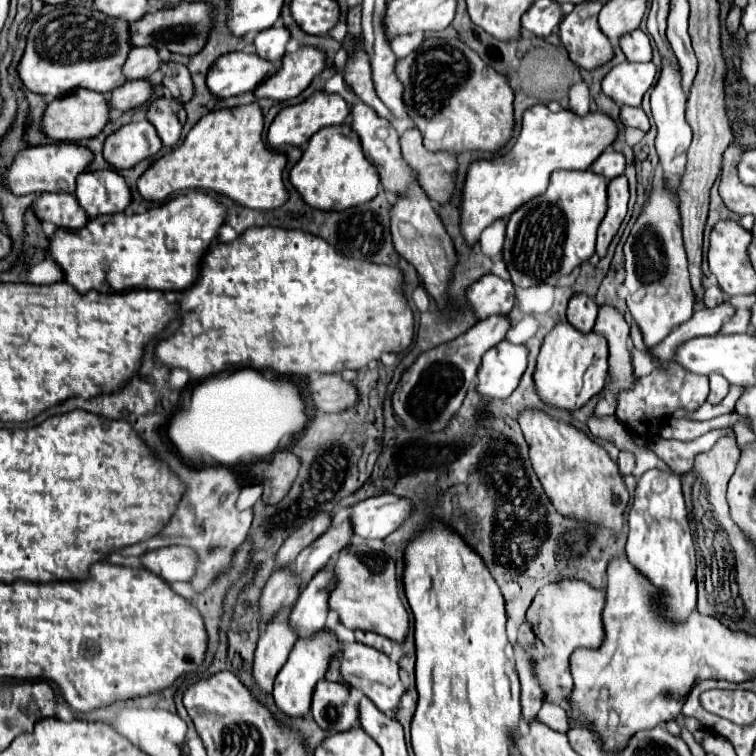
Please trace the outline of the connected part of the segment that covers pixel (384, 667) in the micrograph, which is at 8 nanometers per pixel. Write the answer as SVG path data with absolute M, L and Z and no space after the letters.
M352 643L352 645L344 645L342 649L342 661L340 661L340 673L344 677L344 681L350 687L362 689L366 697L370 697L374 701L374 705L384 711L384 713L392 713L396 711L402 695L406 693L404 683L398 677L398 665L392 663L388 659L388 655L384 655L382 651L374 651L368 645L360 645L360 643Z

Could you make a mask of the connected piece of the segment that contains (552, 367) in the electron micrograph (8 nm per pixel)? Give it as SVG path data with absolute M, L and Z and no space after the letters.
M558 323L544 339L538 365L534 371L534 387L540 399L556 409L576 411L598 395L608 379L608 345L594 331L580 335L570 323Z

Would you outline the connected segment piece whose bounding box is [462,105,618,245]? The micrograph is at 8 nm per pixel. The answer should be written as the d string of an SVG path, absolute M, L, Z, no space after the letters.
M534 105L524 113L524 127L514 147L496 159L474 161L462 191L462 233L468 245L480 239L482 229L500 217L512 215L516 207L540 195L548 187L550 173L556 169L588 169L594 159L614 143L618 135L616 121L602 111L576 115L568 109L550 111L546 105Z

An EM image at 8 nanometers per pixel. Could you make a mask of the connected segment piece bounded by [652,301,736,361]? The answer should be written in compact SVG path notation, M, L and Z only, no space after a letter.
M722 301L714 309L706 309L706 307L704 309L696 309L692 319L682 323L682 325L678 325L658 347L652 349L652 353L658 359L672 361L672 351L680 343L684 343L684 341L688 341L692 337L700 337L700 335L716 335L720 331L722 323L726 319L730 319L734 313L736 313L736 309L734 309L734 305L730 301Z

